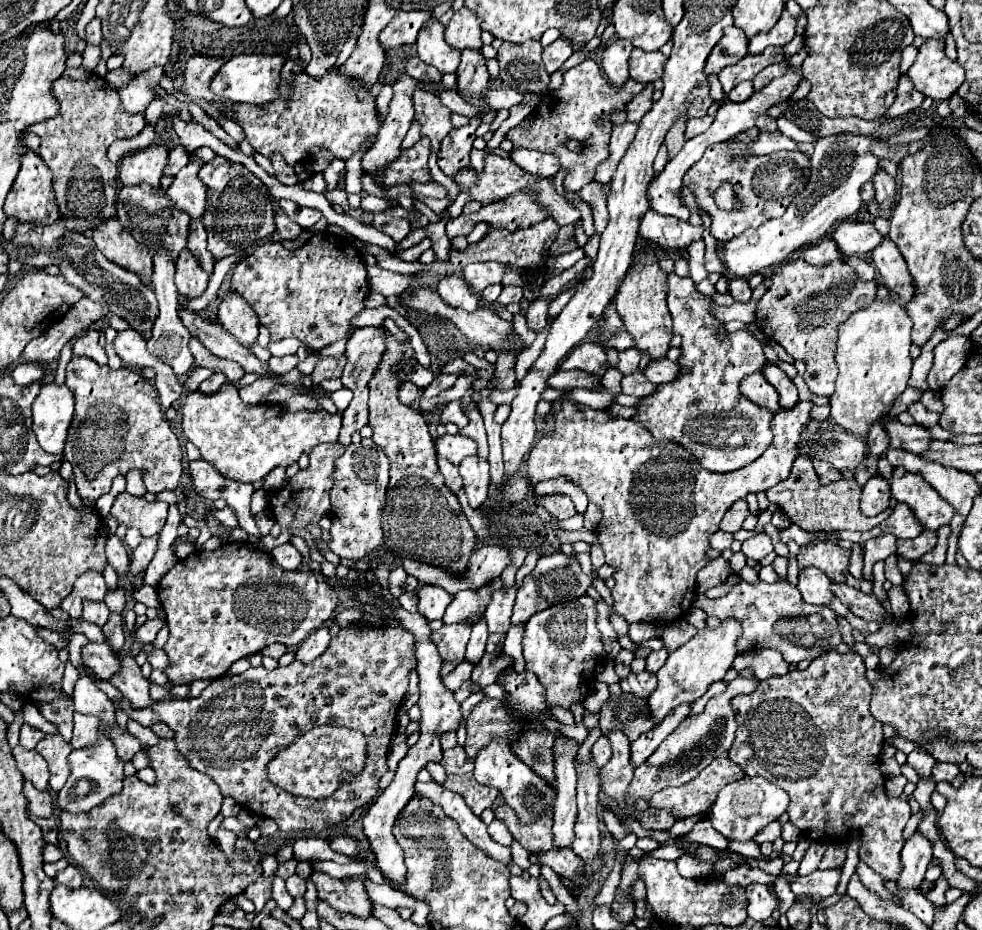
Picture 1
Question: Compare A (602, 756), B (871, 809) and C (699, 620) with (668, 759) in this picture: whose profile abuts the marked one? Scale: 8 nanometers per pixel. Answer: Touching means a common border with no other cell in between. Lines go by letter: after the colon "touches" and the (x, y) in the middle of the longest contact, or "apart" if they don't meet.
A: apart
B: touches (734, 712)
C: apart

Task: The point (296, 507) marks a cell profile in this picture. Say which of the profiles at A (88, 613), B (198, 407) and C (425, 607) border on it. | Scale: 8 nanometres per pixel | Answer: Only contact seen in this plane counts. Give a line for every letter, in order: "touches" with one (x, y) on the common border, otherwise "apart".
A: apart
B: touches (322, 443)
C: apart

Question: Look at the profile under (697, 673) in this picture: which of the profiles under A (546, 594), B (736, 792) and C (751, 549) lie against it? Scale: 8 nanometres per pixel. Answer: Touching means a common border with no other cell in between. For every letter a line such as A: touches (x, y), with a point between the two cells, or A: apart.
A: apart
B: apart
C: apart

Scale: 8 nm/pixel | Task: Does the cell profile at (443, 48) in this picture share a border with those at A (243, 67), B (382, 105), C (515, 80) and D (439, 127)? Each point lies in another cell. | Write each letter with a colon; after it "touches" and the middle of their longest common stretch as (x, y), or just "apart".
A: apart
B: apart
C: apart
D: apart

